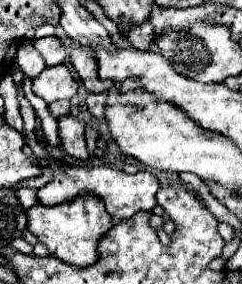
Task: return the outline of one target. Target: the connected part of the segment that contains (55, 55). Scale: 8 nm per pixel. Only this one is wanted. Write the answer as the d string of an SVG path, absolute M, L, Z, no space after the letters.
M47 36L47 38L33 40L33 46L43 56L45 66L57 66L67 58L67 52L65 52L65 48L63 48L63 44L57 36Z

